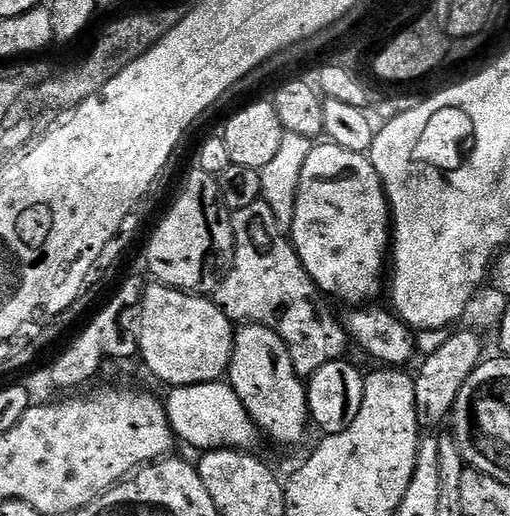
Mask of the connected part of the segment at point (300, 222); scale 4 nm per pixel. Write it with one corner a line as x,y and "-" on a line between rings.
331,143
319,144
313,144
310,155
306,155
306,167
302,167
290,240
304,270
311,275
313,286
321,294
329,293
340,301
349,301
349,306
360,307
371,302
368,300
382,289
380,272
383,269
385,272
386,258
390,253
390,206
384,196
384,184
372,166
371,156
346,151
346,147

